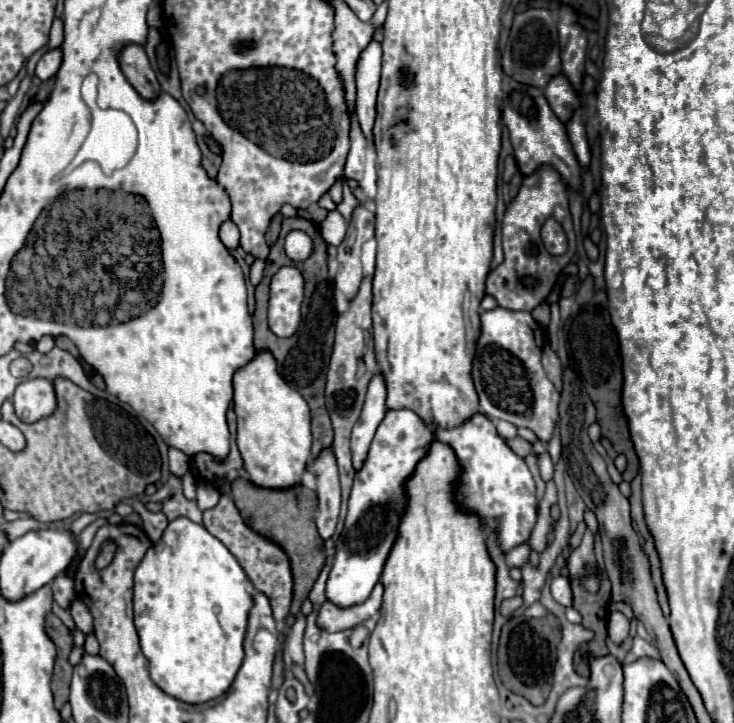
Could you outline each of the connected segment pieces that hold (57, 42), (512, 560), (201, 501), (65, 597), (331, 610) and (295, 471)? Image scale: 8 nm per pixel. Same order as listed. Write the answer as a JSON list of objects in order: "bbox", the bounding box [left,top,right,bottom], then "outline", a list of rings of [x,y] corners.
[{"bbox":[49,18,63,48],"outline":[[[55,18],[53,20],[53,28],[51,28],[51,40],[49,46],[51,48],[59,48],[63,44],[63,20]]]},{"bbox":[507,542,531,568],"outline":[[[523,542],[521,546],[515,546],[513,550],[507,552],[507,564],[509,564],[511,568],[513,568],[513,566],[521,568],[521,566],[529,560],[529,552],[531,552],[531,548],[529,548],[527,542]]]},{"bbox":[197,482,219,510],"outline":[[[201,482],[197,486],[197,506],[201,510],[207,510],[207,508],[213,508],[217,506],[219,502],[219,490],[213,486],[213,484],[207,484],[207,482]]]},{"bbox":[51,574,75,608],"outline":[[[59,574],[53,582],[51,582],[51,590],[53,590],[53,598],[61,608],[69,608],[71,602],[75,600],[75,588],[73,588],[73,580],[65,574]]]},{"bbox":[317,582,383,632],"outline":[[[379,582],[365,602],[355,604],[351,608],[337,608],[331,602],[323,602],[317,612],[317,626],[321,626],[325,632],[349,630],[379,612],[381,596],[383,596],[383,586]]]},{"bbox":[233,350,311,488],"outline":[[[261,350],[233,376],[233,410],[237,414],[237,446],[253,484],[289,488],[301,482],[311,458],[309,406],[279,374],[269,350]]]}]

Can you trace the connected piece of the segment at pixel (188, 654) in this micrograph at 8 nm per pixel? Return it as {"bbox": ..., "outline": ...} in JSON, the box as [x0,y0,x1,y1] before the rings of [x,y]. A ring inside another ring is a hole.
{"bbox":[135,518,251,704],"outline":[[[189,518],[169,522],[163,538],[147,550],[135,570],[135,628],[141,652],[149,660],[151,680],[163,692],[187,704],[209,702],[225,694],[243,662],[243,640],[251,608],[251,584],[227,546]]]}

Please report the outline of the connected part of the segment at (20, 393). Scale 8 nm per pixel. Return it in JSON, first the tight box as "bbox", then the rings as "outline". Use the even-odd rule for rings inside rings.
{"bbox":[13,378,57,424],"outline":[[[33,378],[21,382],[13,394],[13,408],[21,422],[33,424],[49,414],[53,414],[57,402],[53,384],[45,378]]]}

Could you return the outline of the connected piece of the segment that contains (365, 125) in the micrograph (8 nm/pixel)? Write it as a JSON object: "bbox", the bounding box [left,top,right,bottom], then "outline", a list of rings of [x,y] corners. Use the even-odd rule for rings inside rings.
{"bbox":[357,40,381,140],"outline":[[[371,40],[357,60],[357,116],[363,134],[371,140],[375,120],[375,98],[381,74],[381,44]]]}

